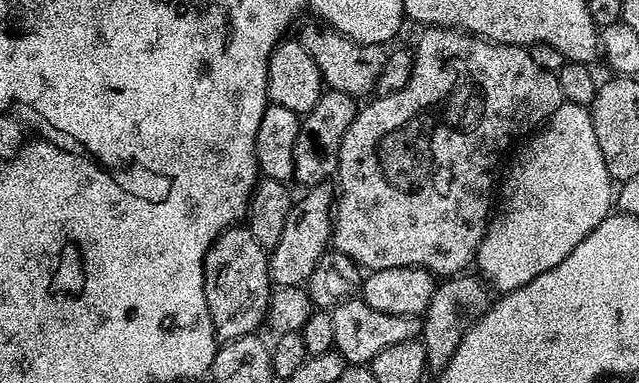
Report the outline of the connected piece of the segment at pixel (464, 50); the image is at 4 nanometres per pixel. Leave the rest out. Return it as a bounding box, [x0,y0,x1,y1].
[332,26,565,277]

